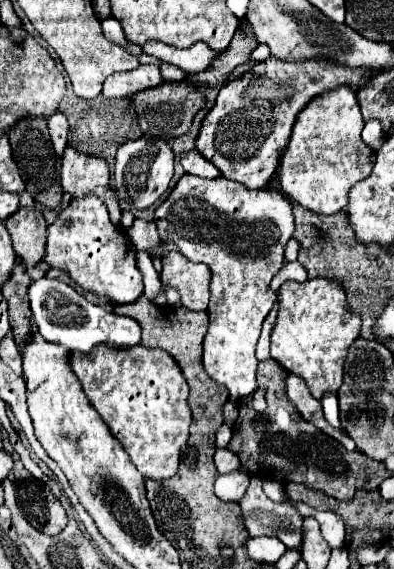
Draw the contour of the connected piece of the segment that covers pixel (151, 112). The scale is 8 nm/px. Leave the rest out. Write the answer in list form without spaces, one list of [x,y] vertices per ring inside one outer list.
[[[172,81],[162,83],[158,89],[146,89],[146,93],[138,93],[132,97],[132,105],[138,115],[138,123],[142,133],[148,133],[148,137],[162,137],[162,139],[174,139],[188,131],[194,113],[204,105],[204,97],[198,93],[198,89],[188,81]]]

